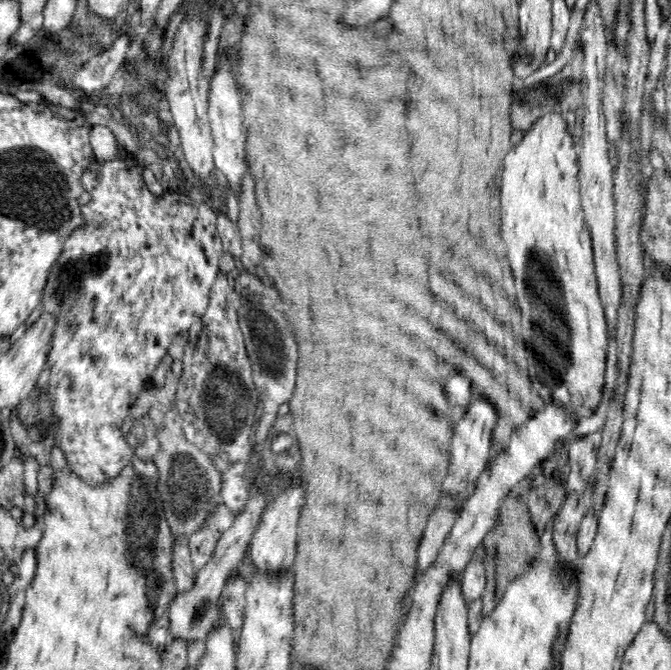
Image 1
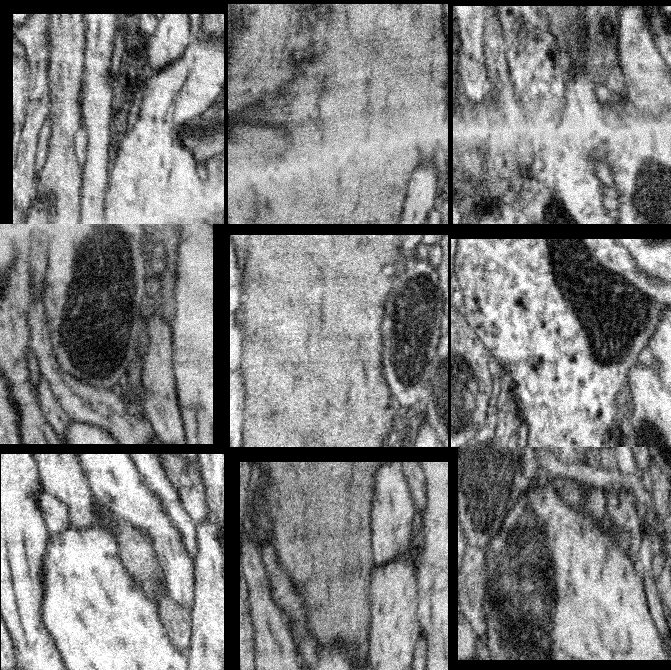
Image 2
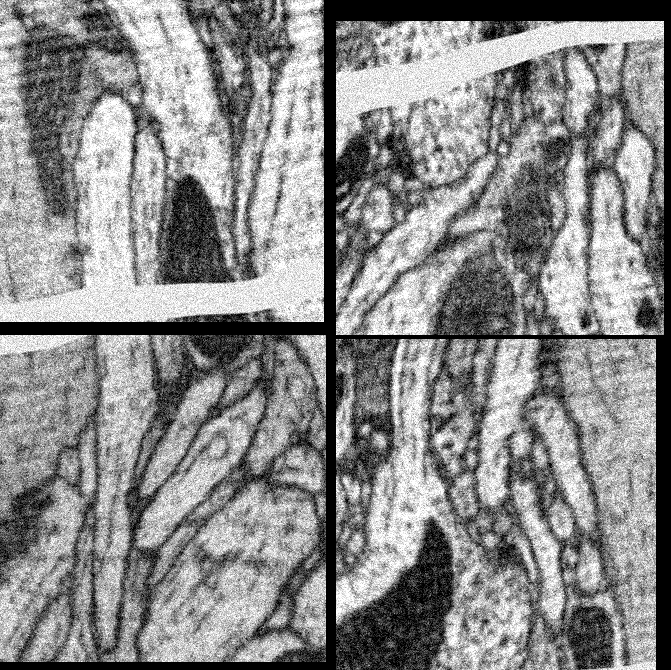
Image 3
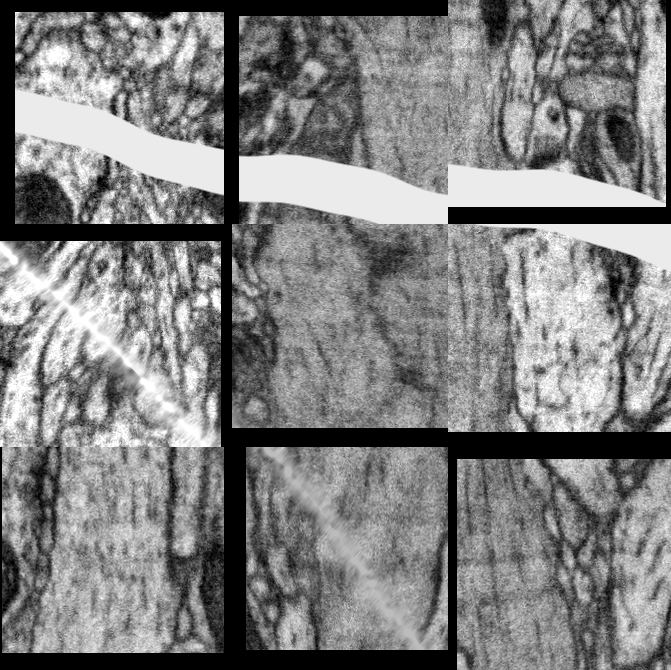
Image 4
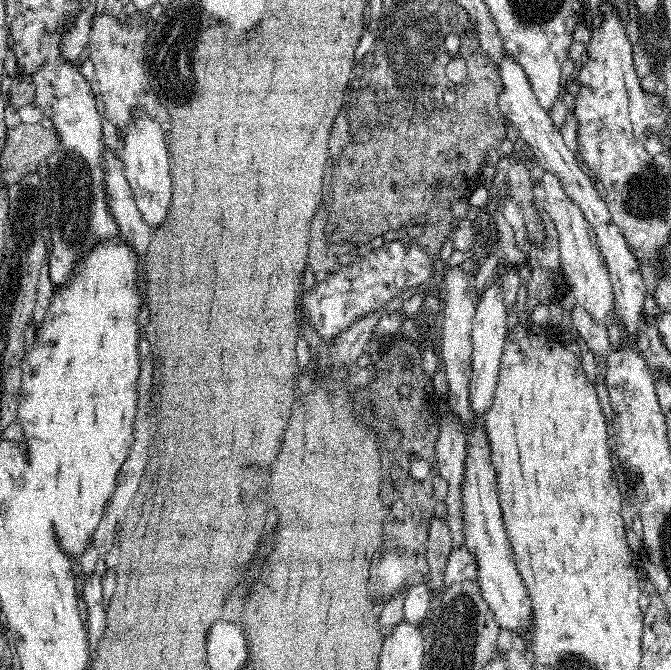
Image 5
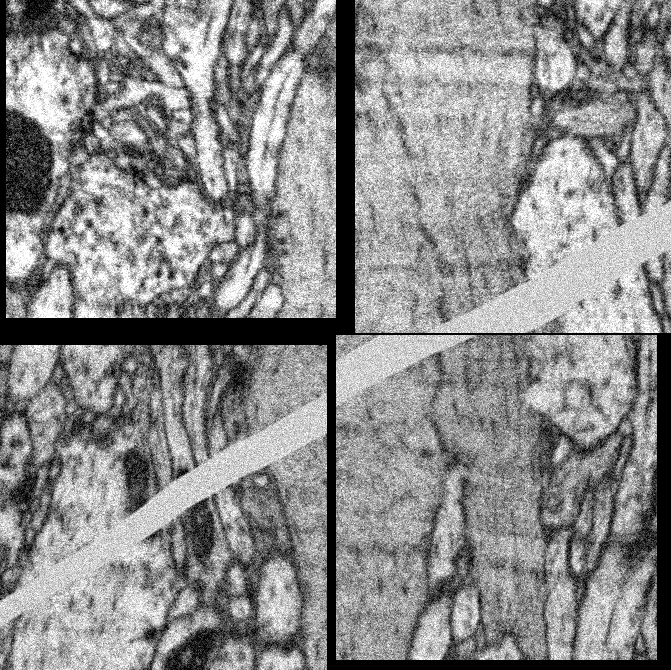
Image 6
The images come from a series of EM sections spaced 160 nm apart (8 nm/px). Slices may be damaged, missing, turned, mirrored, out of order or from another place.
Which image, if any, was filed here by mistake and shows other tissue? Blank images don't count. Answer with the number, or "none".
none

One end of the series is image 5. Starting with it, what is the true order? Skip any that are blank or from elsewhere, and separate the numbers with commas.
5, 4, 6, 1, 2, 3

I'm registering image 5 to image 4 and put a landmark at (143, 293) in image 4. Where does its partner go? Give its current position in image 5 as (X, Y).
(504, 268)

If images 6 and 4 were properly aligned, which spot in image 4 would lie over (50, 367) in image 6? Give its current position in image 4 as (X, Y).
(46, 394)

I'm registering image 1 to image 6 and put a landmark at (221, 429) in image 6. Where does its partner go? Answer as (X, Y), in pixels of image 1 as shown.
(262, 449)

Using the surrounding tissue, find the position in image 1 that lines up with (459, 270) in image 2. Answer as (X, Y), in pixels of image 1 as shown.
(207, 260)

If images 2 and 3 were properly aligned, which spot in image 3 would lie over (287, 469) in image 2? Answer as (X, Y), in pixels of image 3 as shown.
(60, 486)

